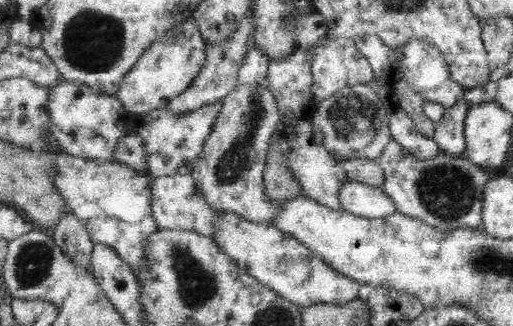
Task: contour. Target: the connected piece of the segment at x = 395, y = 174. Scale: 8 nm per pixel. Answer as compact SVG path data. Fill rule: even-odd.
M391 139L379 156L378 164L385 174L383 191L391 197L397 211L423 219L443 230L481 228L482 188L489 182L489 173L473 161L440 155L421 162Z

